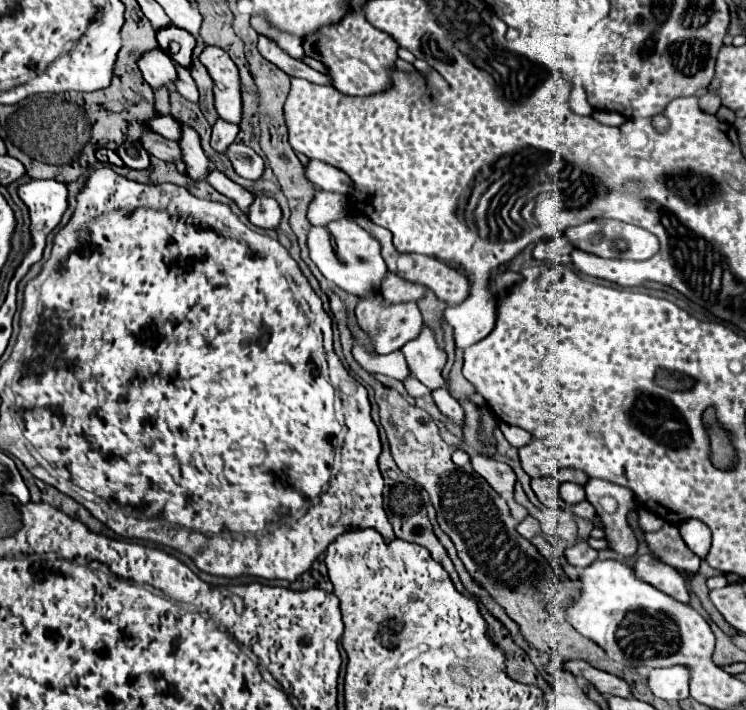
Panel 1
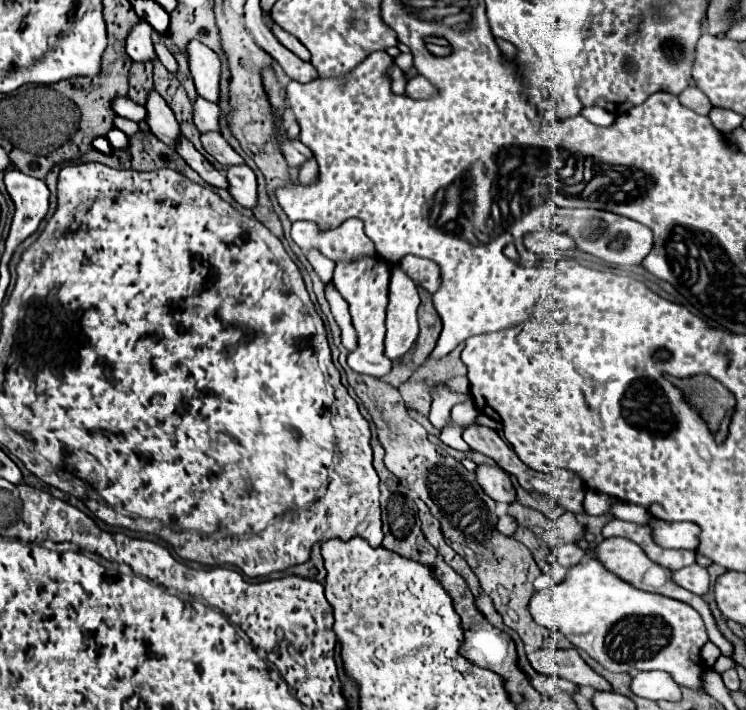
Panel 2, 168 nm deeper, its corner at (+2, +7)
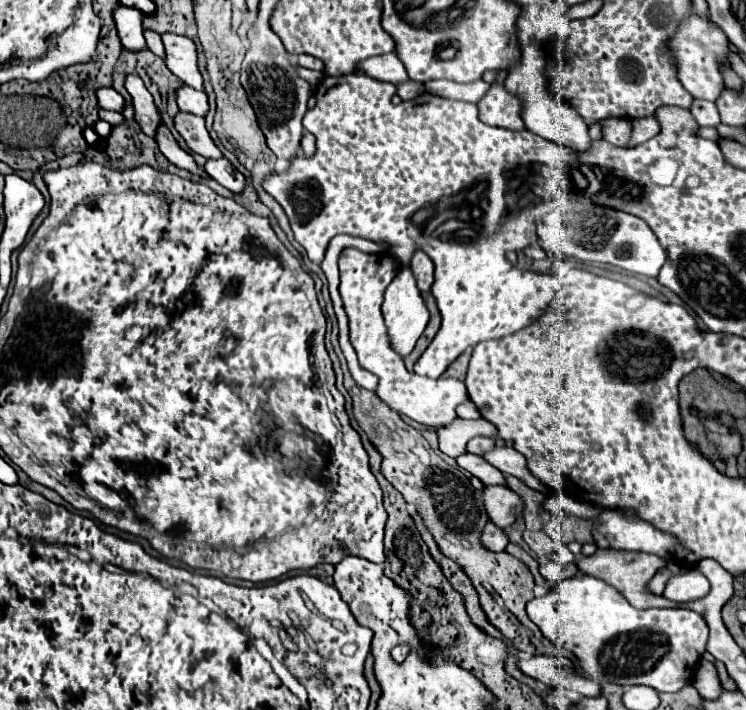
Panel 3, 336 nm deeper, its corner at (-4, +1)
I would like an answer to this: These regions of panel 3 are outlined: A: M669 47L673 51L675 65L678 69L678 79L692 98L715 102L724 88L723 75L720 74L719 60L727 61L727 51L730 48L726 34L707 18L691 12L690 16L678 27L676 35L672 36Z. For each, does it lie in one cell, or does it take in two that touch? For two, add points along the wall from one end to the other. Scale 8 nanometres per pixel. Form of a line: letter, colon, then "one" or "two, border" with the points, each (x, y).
A: one

